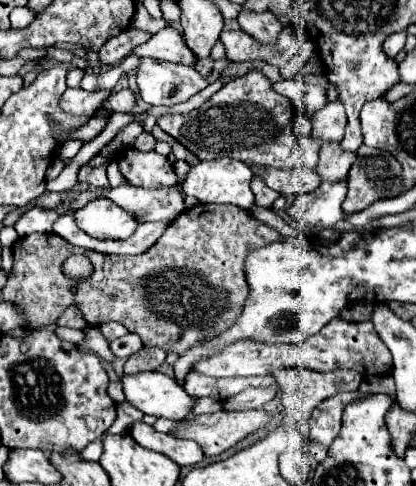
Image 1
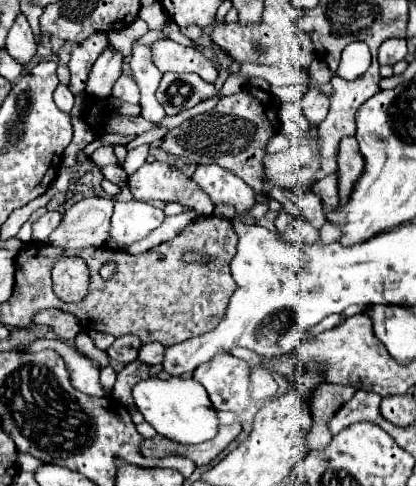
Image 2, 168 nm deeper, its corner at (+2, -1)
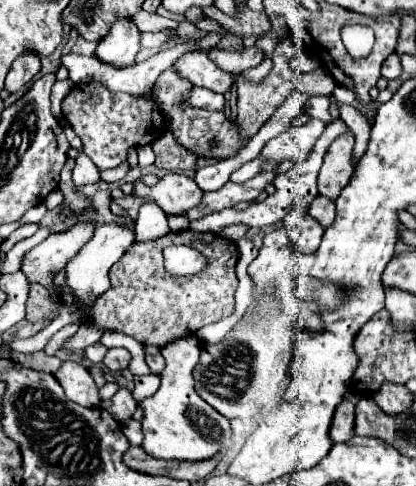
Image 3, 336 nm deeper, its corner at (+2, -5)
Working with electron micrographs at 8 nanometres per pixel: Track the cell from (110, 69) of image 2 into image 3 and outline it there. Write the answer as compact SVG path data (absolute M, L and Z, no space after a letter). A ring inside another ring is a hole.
M121 19L111 27L109 35L99 41L95 53L111 67L123 69L135 63L137 51L139 51L139 29L131 19Z

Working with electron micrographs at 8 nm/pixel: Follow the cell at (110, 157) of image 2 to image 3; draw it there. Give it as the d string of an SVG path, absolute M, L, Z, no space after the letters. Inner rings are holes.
M75 85L63 99L63 115L81 137L85 155L101 171L123 163L129 147L151 143L155 137L165 133L165 125L161 125L161 109L151 97L141 101L141 97L137 99L125 97L125 93L109 93L107 89L97 89L97 85Z

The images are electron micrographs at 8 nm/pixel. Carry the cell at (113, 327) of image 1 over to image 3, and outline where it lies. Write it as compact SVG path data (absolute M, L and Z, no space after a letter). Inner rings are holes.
M93 343L93 345L89 345L89 347L85 349L85 355L87 355L95 365L99 365L99 363L103 361L105 353L107 353L107 347L105 347L103 343Z

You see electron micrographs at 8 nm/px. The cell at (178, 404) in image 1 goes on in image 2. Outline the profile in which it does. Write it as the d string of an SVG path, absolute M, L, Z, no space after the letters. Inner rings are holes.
M169 377L165 381L145 379L133 387L133 399L137 409L143 413L145 421L169 441L175 441L181 445L197 445L217 435L217 429L219 429L217 411L213 409L205 387L199 385L193 377L191 379Z

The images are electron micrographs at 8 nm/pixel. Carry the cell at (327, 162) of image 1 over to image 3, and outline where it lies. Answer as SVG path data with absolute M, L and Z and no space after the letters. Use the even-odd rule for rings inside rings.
M317 195L315 201L309 205L309 213L313 219L317 219L323 227L329 227L335 217L335 201L323 195Z

